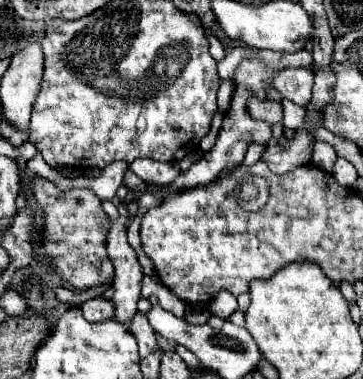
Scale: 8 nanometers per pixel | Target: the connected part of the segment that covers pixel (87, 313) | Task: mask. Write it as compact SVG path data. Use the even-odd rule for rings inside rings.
M98 295L94 299L88 299L82 303L82 313L90 323L98 323L104 319L110 319L114 315L114 303L112 299L106 299L104 295Z

